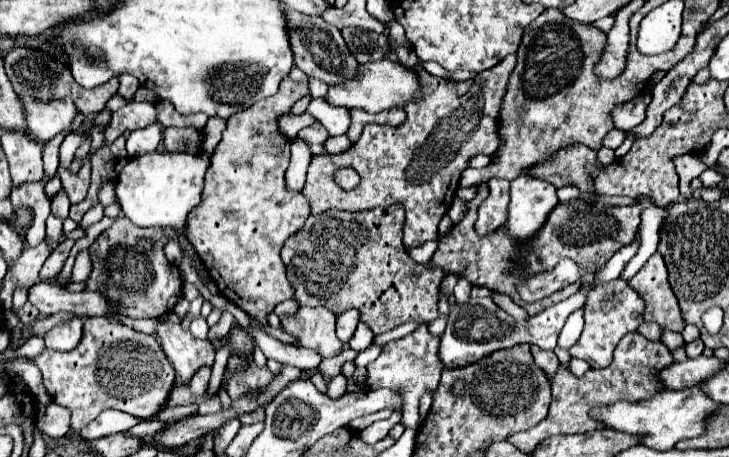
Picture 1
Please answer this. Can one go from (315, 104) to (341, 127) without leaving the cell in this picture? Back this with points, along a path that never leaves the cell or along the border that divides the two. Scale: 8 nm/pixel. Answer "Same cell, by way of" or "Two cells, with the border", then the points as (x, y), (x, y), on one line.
Same cell, by way of (330, 116)

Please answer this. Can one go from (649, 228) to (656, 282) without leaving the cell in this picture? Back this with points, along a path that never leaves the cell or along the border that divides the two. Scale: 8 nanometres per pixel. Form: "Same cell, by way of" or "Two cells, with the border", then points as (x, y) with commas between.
Two cells, with the border (629, 280), (638, 273), (644, 266), (644, 263), (654, 253), (658, 252)

